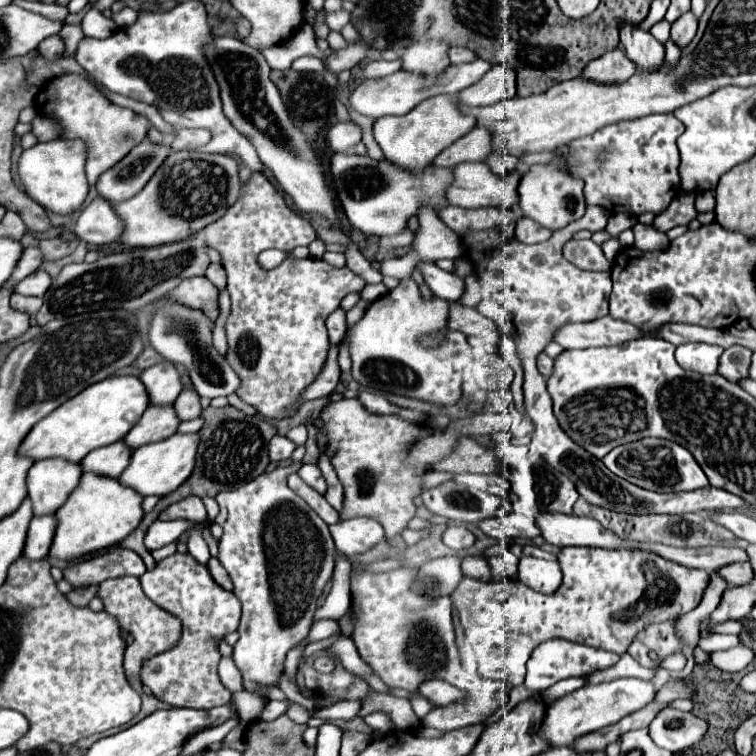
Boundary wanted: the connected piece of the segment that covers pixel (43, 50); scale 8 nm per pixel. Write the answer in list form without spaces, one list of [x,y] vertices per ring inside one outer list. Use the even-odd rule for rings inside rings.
[[[58,35],[50,37],[50,39],[44,39],[40,45],[38,45],[38,51],[40,55],[46,59],[46,61],[56,61],[60,57],[60,53],[64,51],[64,43]]]

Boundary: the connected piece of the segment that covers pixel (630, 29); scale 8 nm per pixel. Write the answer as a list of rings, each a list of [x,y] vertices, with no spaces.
[[[624,21],[620,25],[620,41],[626,49],[626,55],[638,63],[638,69],[654,71],[664,61],[664,45],[656,41],[650,31],[642,31],[638,25]]]

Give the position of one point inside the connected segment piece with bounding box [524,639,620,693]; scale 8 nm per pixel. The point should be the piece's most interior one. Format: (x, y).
(557, 659)

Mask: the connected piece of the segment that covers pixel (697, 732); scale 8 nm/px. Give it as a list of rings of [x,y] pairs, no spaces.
[[[666,709],[656,715],[650,723],[652,741],[672,753],[690,749],[698,745],[706,733],[708,725],[694,713],[684,713],[680,709]]]

